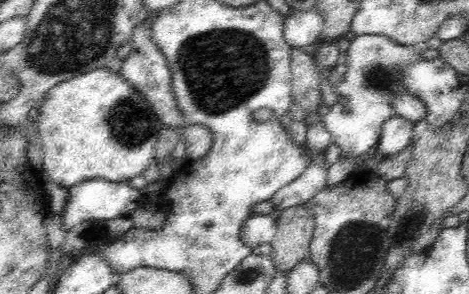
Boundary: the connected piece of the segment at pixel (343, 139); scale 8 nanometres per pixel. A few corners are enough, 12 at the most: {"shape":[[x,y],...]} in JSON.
{"shape":[[352,35],[322,117],[341,159],[377,145],[417,47]]}

